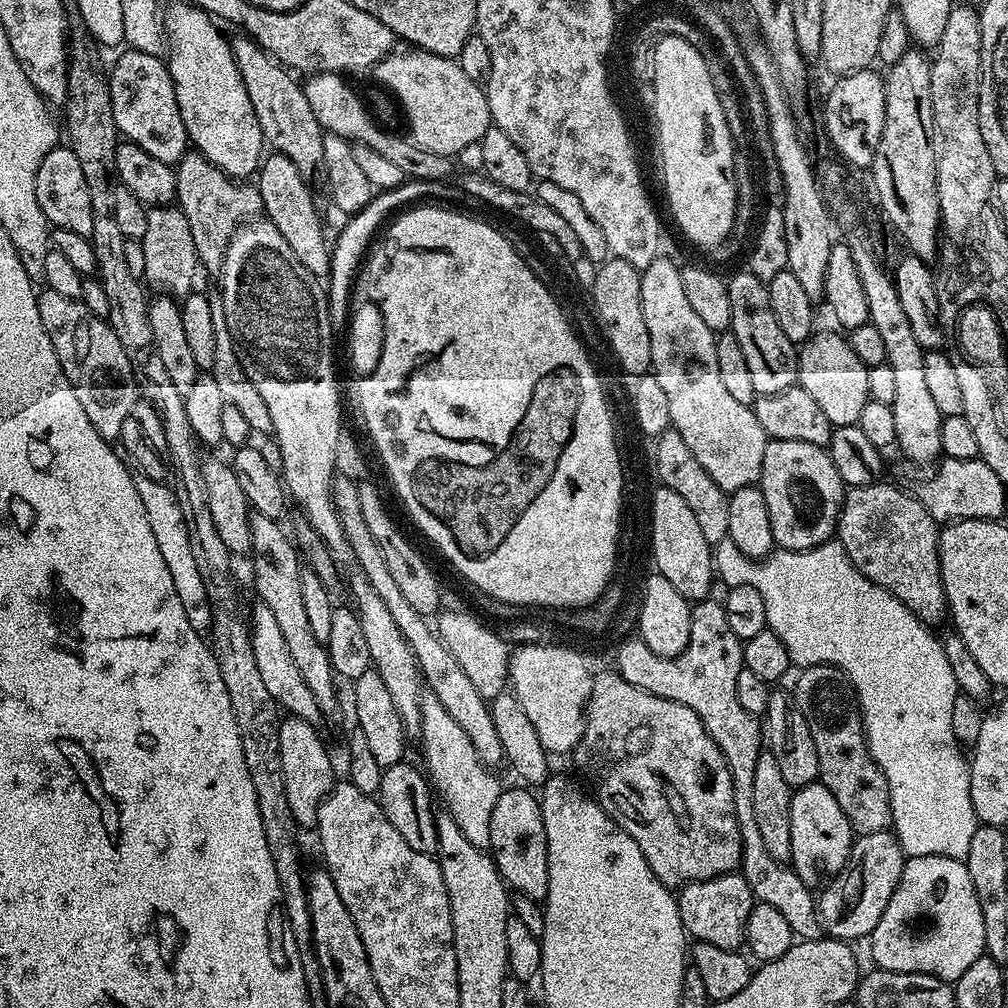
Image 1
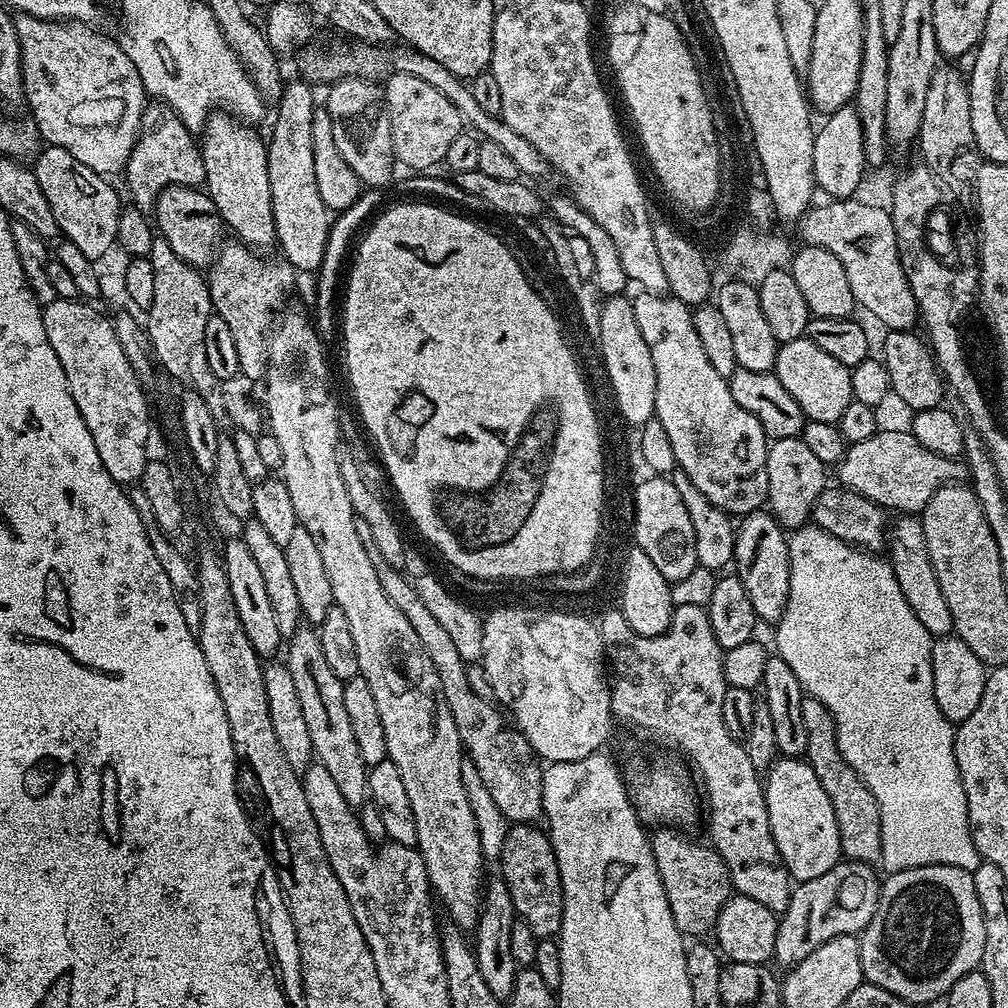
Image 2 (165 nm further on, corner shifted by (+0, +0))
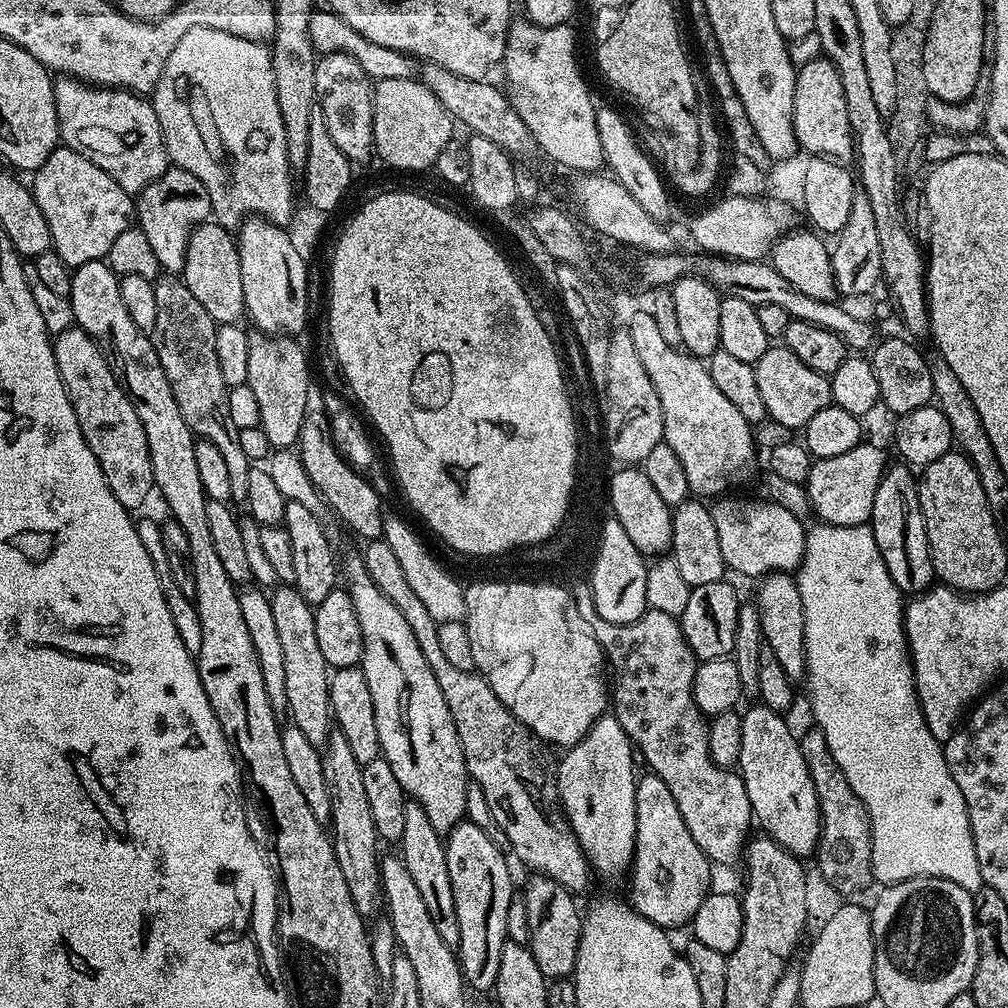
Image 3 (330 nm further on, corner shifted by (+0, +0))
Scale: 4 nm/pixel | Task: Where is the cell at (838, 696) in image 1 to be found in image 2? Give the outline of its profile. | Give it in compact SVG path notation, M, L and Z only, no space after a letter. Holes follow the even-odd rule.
M805 695L802 702L802 723L806 726L806 757L809 766L818 774L822 790L830 794L834 806L834 818L838 818L838 838L844 860L856 860L859 864L875 865L882 854L882 814L874 794L858 778L856 771L847 764L838 750L838 738L834 718L818 698Z

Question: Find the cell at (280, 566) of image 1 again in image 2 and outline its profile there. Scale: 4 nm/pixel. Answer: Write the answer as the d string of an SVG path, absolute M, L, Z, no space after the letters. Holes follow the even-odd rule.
M300 626L292 636L287 637L286 663L298 689L298 698L302 705L302 714L306 721L312 754L315 763L326 766L330 778L338 785L338 794L346 798L352 808L359 810L368 795L369 765L362 762L362 753L358 750L358 741L354 739L354 730L350 727L350 717L346 714L346 701L342 699L344 681L330 670L326 654L322 650L320 633L315 627Z

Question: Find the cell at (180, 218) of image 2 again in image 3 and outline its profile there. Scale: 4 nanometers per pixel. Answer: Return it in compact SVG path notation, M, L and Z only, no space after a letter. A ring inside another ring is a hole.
M215 222L199 224L192 231L186 250L182 279L184 285L202 302L206 314L217 325L235 324L245 315L244 295L242 294L242 266L236 249L236 236L225 225Z

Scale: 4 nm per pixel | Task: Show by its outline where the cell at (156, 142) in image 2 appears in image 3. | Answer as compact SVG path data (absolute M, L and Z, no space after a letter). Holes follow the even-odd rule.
M169 166L159 178L150 182L150 186L143 188L134 200L135 223L142 230L142 234L146 234L150 247L154 249L154 255L158 257L161 269L168 274L183 273L184 259L192 231L199 224L205 223L211 216L212 203L210 202L210 194L206 194L206 186L202 186L202 182L198 182L198 178L194 178L194 174L175 166Z

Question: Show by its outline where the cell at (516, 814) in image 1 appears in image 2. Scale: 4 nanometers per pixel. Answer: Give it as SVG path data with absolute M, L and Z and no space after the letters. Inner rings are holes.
M512 824L498 861L499 875L510 890L517 917L534 930L538 938L559 937L562 926L562 882L558 862L547 831L536 824Z

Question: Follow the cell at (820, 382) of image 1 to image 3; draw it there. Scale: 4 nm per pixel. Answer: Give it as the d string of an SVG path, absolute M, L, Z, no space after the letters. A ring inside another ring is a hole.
M770 346L766 354L756 360L754 378L758 382L758 390L762 390L762 398L768 411L767 419L782 422L782 426L793 430L803 429L810 418L818 414L818 410L827 408L832 403L829 377L806 366L806 362L798 358L798 354L783 346Z

